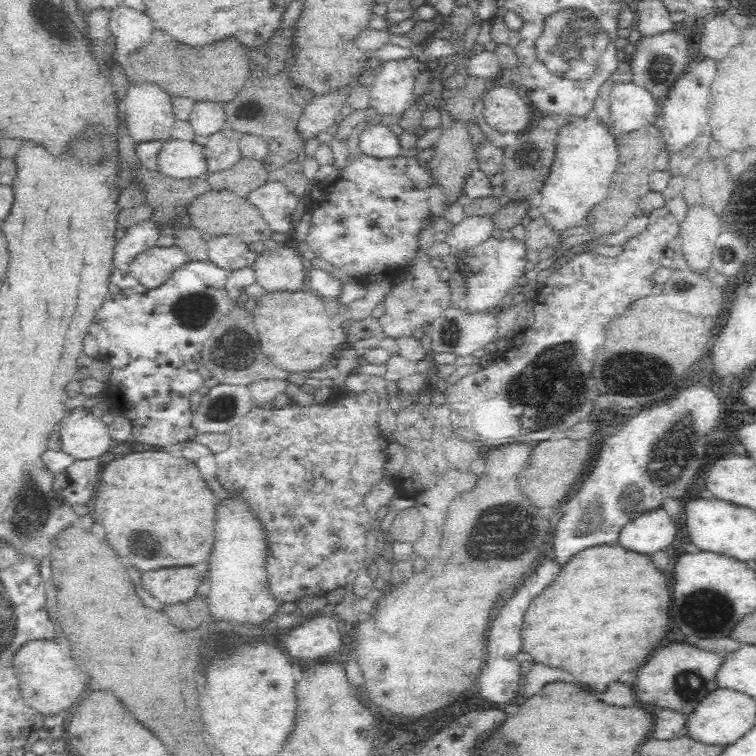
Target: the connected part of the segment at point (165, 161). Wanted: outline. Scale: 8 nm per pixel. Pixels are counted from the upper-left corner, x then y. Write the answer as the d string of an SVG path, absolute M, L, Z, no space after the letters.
M170 139L157 155L157 172L174 180L195 179L206 173L203 146L192 141Z

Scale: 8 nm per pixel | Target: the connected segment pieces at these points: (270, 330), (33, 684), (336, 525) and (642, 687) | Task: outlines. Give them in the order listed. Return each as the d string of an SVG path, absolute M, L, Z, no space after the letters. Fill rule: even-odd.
M307 288L294 292L265 292L258 298L253 316L260 332L260 346L276 366L296 373L316 370L346 342L343 328L330 320L332 312L324 310L332 310L332 307L322 302L326 301Z
M48 640L26 643L13 658L15 675L19 680L19 691L26 706L33 708L39 717L58 718L58 712L74 706L86 688L82 668L72 658L68 646ZM56 714L56 716L54 716Z
M372 390L366 392L348 392L342 394L338 400L324 403L320 405L314 402L311 406L298 406L298 404L288 405L286 408L272 408L270 410L270 434L264 434L264 408L263 406L254 406L238 424L234 425L229 431L230 446L222 452L215 453L215 461L217 462L217 470L215 478L218 478L218 484L224 486L224 490L230 494L229 498L236 505L240 504L238 500L242 500L242 504L246 506L246 510L260 522L262 526L262 539L264 539L264 547L266 547L266 558L264 558L264 571L266 571L266 591L270 591L270 595L274 601L278 603L293 602L300 596L324 596L331 590L339 586L346 587L352 584L356 578L356 573L360 568L365 566L366 558L366 535L369 532L368 525L373 515L363 503L364 496L370 490L372 484L376 484L382 476L384 476L384 464L386 464L386 448L388 442L382 434L380 427L377 425L378 414L381 412L379 406L379 394Z
M670 642L652 652L648 662L638 670L638 678L634 682L634 694L638 700L646 704L654 704L660 708L670 708L682 714L688 714L698 700L702 700L708 692L716 690L715 674L722 664L722 656L715 652L704 652L692 644Z

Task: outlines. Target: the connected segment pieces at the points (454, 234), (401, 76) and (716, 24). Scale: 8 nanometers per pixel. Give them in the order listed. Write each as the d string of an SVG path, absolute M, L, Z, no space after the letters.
M490 216L464 217L458 224L452 225L446 233L444 242L454 252L472 248L478 242L484 242L495 228Z
M412 57L382 62L380 72L369 86L370 106L385 117L402 115L414 104L414 82L426 67Z
M720 11L708 15L708 22L702 26L702 36L694 46L704 56L710 56L714 60L722 60L734 44L740 40L738 26L730 20L726 14L718 14Z

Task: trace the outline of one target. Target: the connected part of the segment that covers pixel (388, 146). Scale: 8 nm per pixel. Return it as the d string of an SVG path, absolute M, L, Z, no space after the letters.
M380 123L364 124L356 152L376 159L395 158L402 152L398 142L398 137L387 126Z

